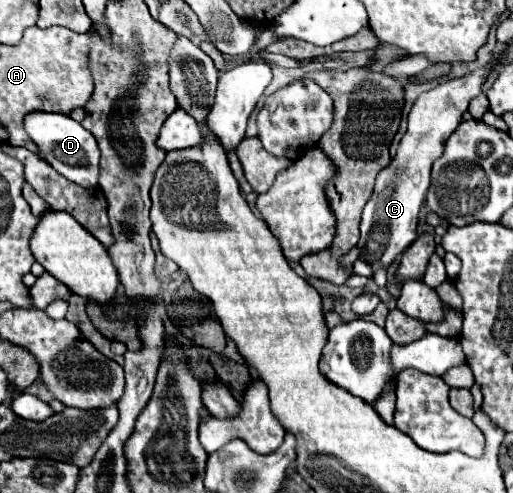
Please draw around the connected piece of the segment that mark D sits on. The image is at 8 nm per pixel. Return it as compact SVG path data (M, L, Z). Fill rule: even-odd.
M35 112L25 118L25 130L33 138L33 142L39 146L39 150L45 154L49 164L67 180L83 186L83 188L95 188L99 178L99 146L97 140L89 130L85 130L79 122L75 122L69 116L61 114L43 114Z

